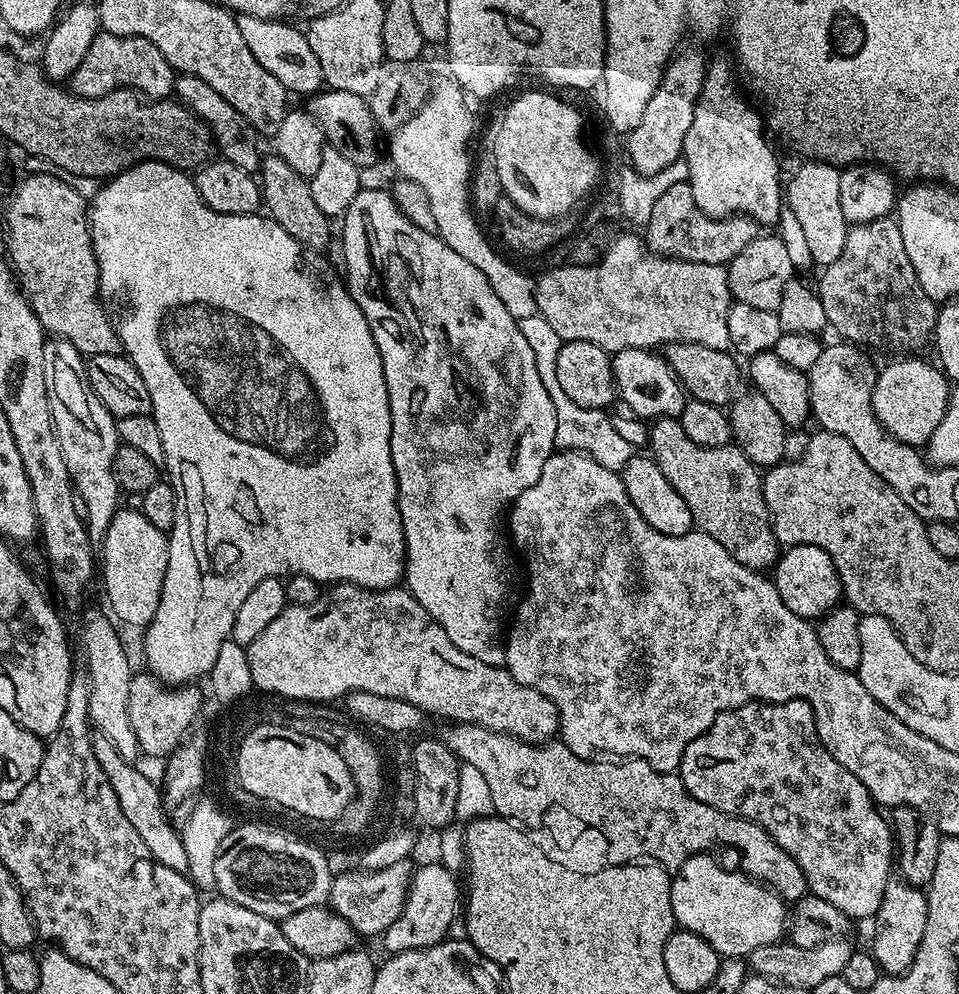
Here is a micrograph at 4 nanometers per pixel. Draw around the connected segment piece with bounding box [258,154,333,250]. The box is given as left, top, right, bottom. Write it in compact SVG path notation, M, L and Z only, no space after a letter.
M275 154L265 155L261 159L258 179L261 187L261 201L269 217L282 226L299 244L313 250L324 250L332 240L333 221L326 214L322 214L322 210L318 210L318 205L311 197L309 179L291 169L290 162L286 162Z

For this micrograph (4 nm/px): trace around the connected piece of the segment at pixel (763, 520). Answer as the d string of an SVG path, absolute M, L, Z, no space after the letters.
M661 416L651 425L647 447L666 482L682 494L682 502L686 502L692 523L699 531L710 534L714 542L722 542L722 546L726 546L726 554L742 562L742 566L768 570L775 565L782 546L776 541L772 529L762 472L749 462L739 446L698 446L698 442L690 442L690 438L686 438L679 419Z

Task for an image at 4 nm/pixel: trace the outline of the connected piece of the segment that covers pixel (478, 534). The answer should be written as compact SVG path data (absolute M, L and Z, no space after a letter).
M361 187L354 202L350 202L350 206L344 212L342 223L344 223L344 268L348 271L346 287L354 302L358 302L374 334L378 354L382 354L382 366L392 415L390 454L394 458L394 470L398 482L398 506L404 531L403 579L412 597L424 607L426 614L430 614L430 618L434 618L434 622L438 622L438 626L442 626L442 630L446 630L450 642L454 642L458 650L466 650L470 658L478 658L478 662L486 662L490 666L499 668L505 663L506 617L510 612L508 595L512 592L513 556L509 541L502 531L502 514L507 513L512 503L530 486L534 486L534 482L538 482L538 474L542 474L542 466L546 466L546 458L550 458L556 448L557 415L554 405L550 400L550 394L542 386L533 351L523 338L517 320L506 310L506 306L502 306L501 299L494 294L494 289L486 280L486 275L482 274L473 263L466 262L462 254L450 250L450 246L446 246L446 242L441 240L437 233L427 233L406 218L406 214L399 209L391 191L384 189L383 192L380 188Z

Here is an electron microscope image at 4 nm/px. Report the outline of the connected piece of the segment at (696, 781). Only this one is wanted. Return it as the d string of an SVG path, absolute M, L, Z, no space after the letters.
M806 701L757 702L720 712L708 729L686 746L678 774L688 793L698 798L698 802L762 826L802 866L811 895L830 902L830 906L838 906L853 921L871 921L875 917L894 872L892 825L885 813L884 816L880 813L883 811L866 786L824 749L816 733L812 707Z

